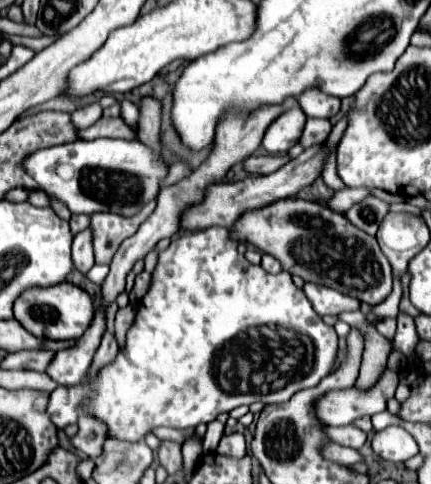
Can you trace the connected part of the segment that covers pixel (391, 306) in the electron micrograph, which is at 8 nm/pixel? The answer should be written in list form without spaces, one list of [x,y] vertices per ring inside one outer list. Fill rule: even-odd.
[[[397,279],[395,281],[395,287],[391,291],[391,297],[387,297],[387,301],[375,305],[373,311],[379,317],[397,317],[397,313],[399,313],[399,301],[401,301],[401,281]]]

